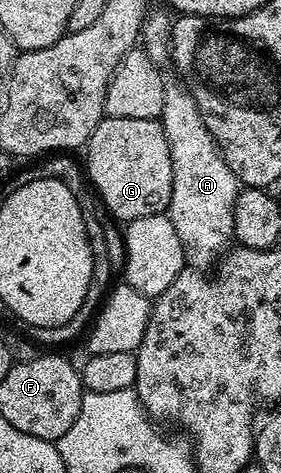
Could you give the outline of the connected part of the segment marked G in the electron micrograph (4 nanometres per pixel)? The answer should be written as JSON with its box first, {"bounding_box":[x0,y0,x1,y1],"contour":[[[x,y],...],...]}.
{"bounding_box":[85,116,173,223],"contour":[[[104,116],[87,141],[86,153],[85,172],[90,184],[101,202],[102,208],[106,212],[108,209],[120,221],[119,223],[141,219],[145,215],[167,213],[170,210],[173,195],[173,159],[169,151],[169,139],[158,120],[117,119]]]}

